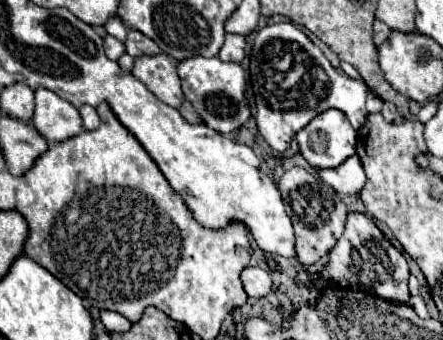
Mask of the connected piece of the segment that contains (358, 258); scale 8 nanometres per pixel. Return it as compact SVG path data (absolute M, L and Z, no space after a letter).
M349 212L345 222L345 232L337 240L331 250L329 264L321 272L325 282L339 282L345 288L359 288L373 292L375 296L393 300L393 302L409 302L407 278L409 278L409 264L405 256L385 238L385 234L377 228L375 220L363 212Z

